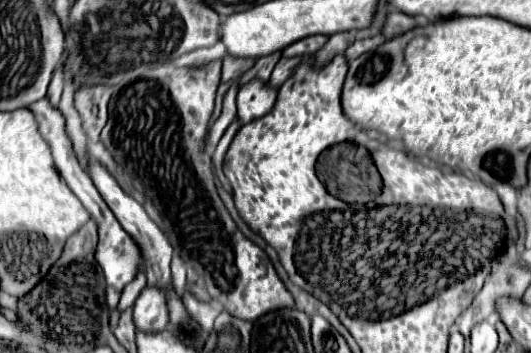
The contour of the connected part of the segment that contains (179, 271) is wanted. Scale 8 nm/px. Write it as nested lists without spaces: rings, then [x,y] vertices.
[[[173,255],[171,273],[173,273],[173,285],[175,285],[177,293],[183,295],[183,289],[185,289],[185,265],[183,265],[183,261],[177,255]]]

